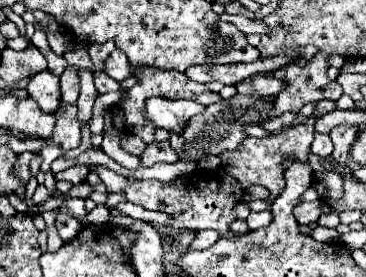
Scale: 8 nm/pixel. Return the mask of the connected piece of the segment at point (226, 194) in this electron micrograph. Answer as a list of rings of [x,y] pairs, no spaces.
[[[321,100],[321,102],[317,102],[317,110],[312,116],[314,118],[309,118],[307,122],[289,126],[289,128],[285,128],[277,134],[271,134],[267,138],[245,138],[237,150],[229,150],[229,152],[221,154],[219,172],[213,172],[209,176],[197,176],[183,190],[177,186],[171,186],[171,184],[157,182],[157,180],[141,180],[141,182],[129,184],[127,178],[119,176],[117,172],[113,172],[101,164],[91,164],[89,170],[99,174],[101,182],[107,186],[107,192],[125,192],[129,202],[141,204],[149,210],[163,210],[163,212],[171,214],[173,228],[199,232],[199,230],[213,228],[215,220],[231,224],[235,220],[231,208],[233,208],[233,204],[237,204],[241,200],[243,190],[249,184],[263,184],[273,196],[279,196],[279,192],[283,192],[283,188],[285,188],[283,160],[287,156],[291,156],[293,160],[309,160],[309,146],[314,138],[315,119],[321,114],[331,112],[331,110],[335,110],[335,102]]]

